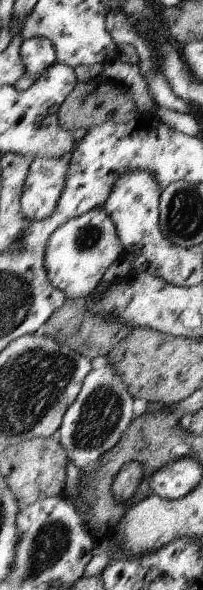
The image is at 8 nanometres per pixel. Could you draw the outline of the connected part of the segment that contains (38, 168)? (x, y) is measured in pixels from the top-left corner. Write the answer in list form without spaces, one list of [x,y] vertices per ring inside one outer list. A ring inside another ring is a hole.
[[[75,147],[64,158],[33,158],[22,193],[23,214],[29,220],[47,218],[62,197]]]

